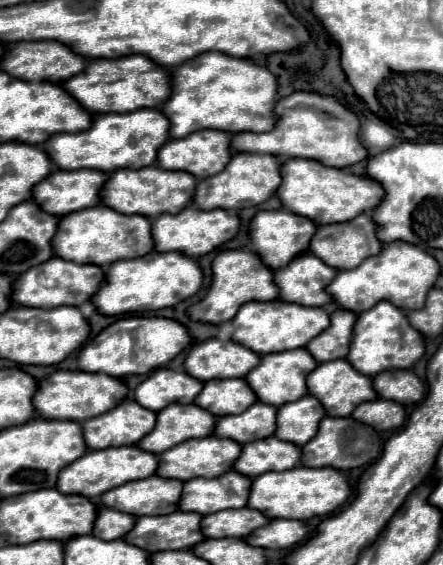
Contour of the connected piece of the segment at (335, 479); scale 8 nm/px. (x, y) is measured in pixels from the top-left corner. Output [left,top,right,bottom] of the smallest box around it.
[249,465,353,519]

